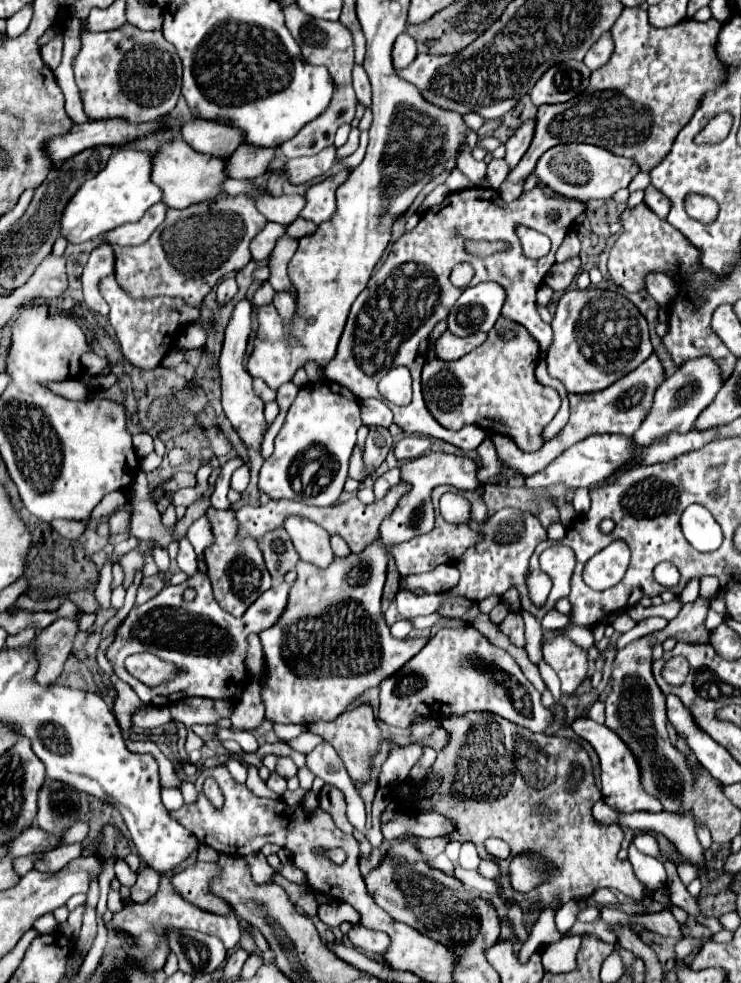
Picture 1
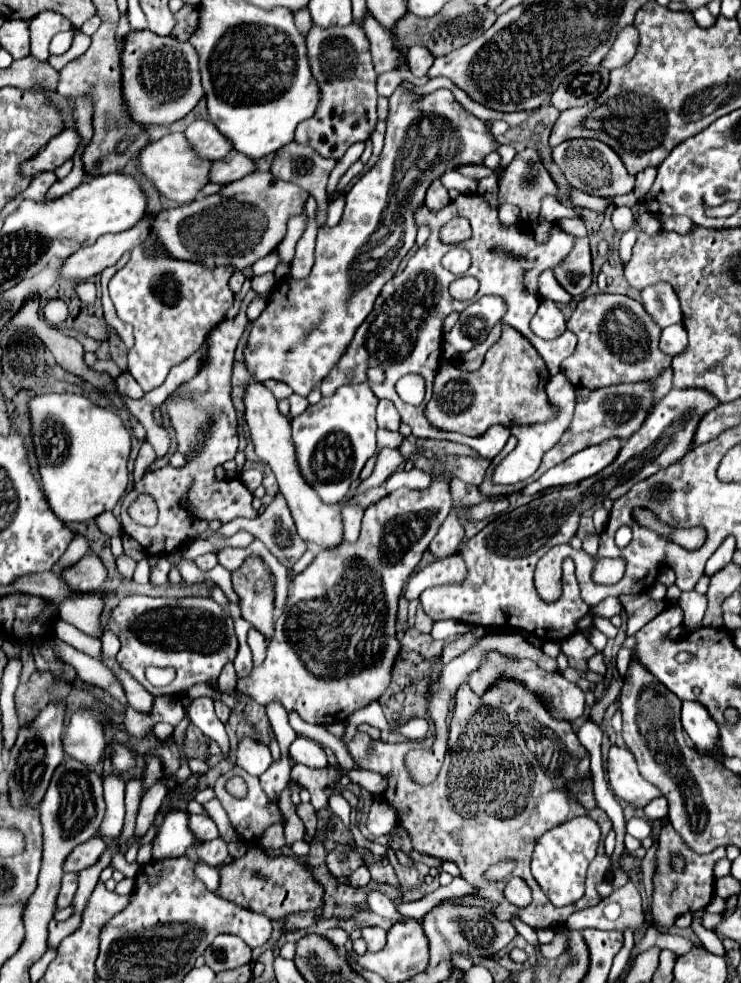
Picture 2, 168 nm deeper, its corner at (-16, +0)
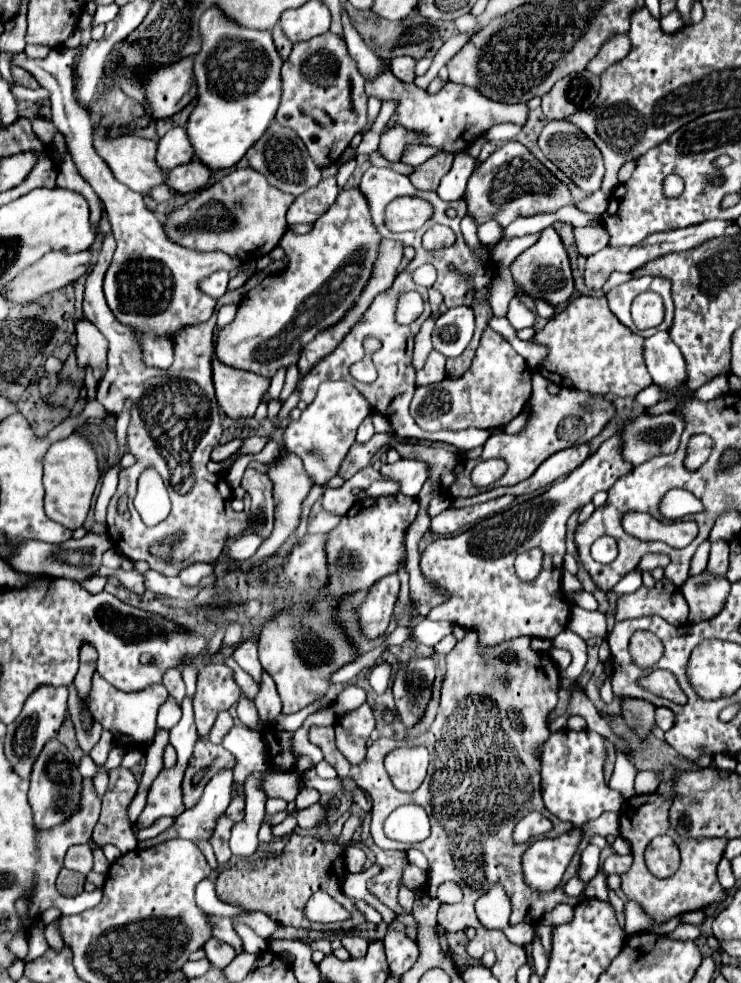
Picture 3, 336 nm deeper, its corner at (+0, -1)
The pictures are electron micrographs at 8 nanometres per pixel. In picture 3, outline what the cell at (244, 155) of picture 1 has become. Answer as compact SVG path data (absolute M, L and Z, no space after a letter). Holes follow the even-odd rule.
M194 158L190 164L176 166L174 170L170 170L166 186L174 188L178 194L188 194L206 188L210 178L212 178L212 170L204 168L204 164L200 164L200 160Z

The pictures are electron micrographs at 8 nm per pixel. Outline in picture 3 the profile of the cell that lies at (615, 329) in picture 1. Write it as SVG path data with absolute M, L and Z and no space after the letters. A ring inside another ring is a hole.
M582 294L574 298L562 312L550 318L540 332L536 332L534 340L548 348L548 356L538 370L558 386L594 394L636 396L652 384L652 376L642 358L644 338L624 328L624 324L612 316L606 296Z

